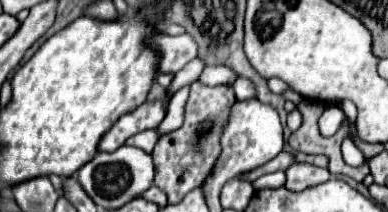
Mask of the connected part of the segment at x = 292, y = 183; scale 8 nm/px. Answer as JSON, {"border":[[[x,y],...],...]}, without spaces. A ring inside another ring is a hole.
{"border":[[[291,164],[287,170],[287,184],[291,190],[301,192],[305,188],[309,188],[311,184],[321,184],[325,182],[331,174],[327,168],[317,168],[317,166],[309,166],[309,164]]]}

